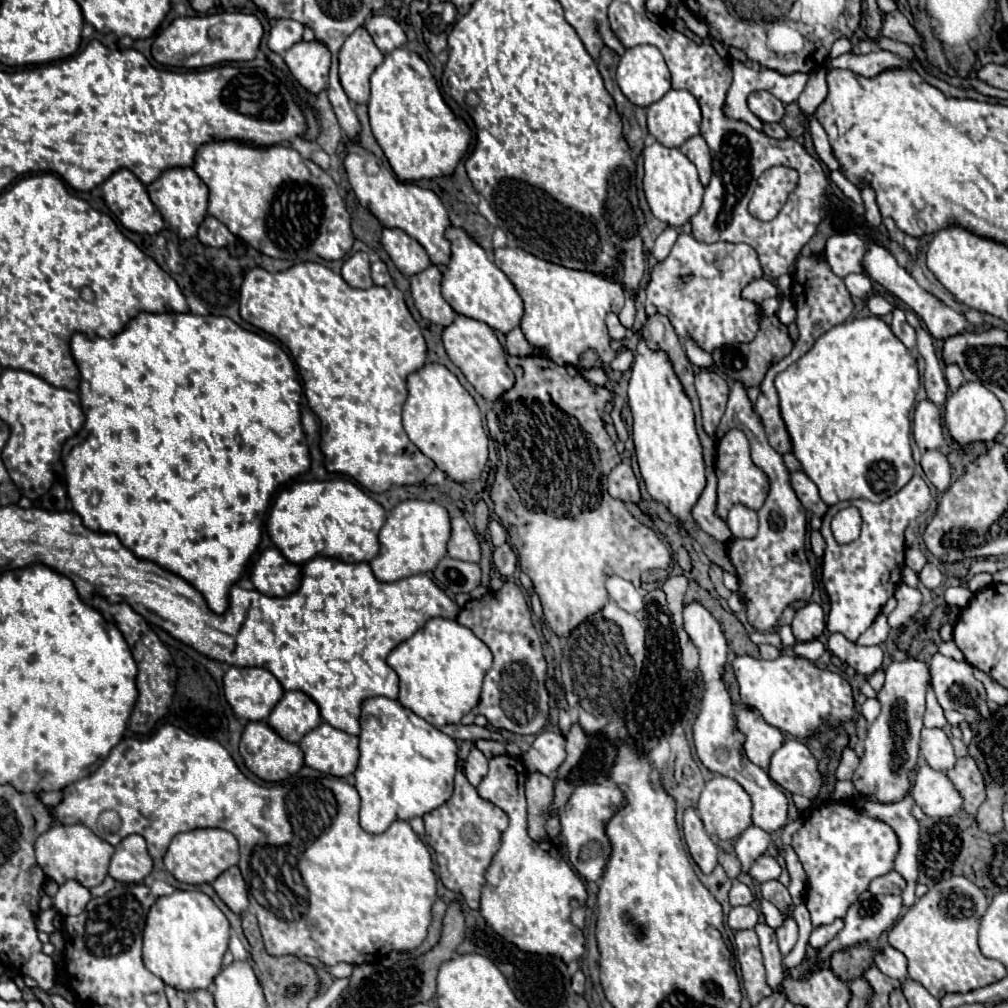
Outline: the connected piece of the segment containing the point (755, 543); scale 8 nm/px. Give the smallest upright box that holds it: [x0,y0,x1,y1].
[717,383,813,631]

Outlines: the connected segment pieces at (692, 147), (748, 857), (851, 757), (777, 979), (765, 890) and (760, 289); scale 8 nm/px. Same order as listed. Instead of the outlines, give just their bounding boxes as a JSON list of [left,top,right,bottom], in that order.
[[679,135,711,185],[735,825,771,871],[835,747,859,779],[755,925,785,993],[761,881,791,909],[743,279,783,303]]

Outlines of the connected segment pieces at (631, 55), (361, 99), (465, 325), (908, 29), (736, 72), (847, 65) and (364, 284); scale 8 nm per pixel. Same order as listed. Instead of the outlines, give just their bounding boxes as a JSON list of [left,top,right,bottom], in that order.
[[617,45,671,107],[339,27,383,103],[443,315,515,403],[881,11,921,47],[725,59,807,119],[825,49,901,77],[341,251,373,289]]

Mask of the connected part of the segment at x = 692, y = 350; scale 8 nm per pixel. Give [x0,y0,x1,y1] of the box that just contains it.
[684,339,714,369]

